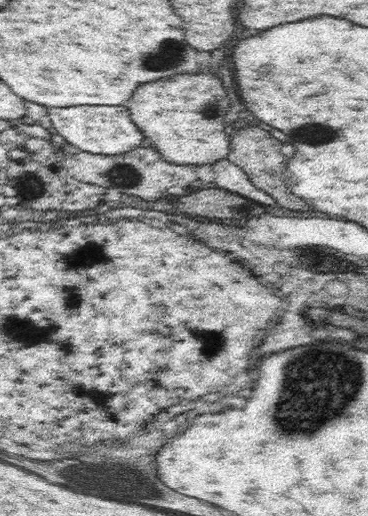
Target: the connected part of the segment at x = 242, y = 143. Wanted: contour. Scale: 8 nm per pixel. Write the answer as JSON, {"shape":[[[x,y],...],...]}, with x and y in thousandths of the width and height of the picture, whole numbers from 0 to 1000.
{"shape":[[[682,242],[682,246],[671,246],[668,250],[641,250],[625,269],[628,289],[622,291],[622,306],[674,339],[674,345],[698,366],[723,370],[745,384],[753,397],[764,397],[774,405],[802,405],[802,409],[807,405],[823,405],[823,409],[842,409],[845,401],[818,401],[818,397],[826,397],[823,388],[799,384],[777,359],[780,312],[796,300],[791,277],[753,273],[726,254],[693,246],[693,242]]]}

